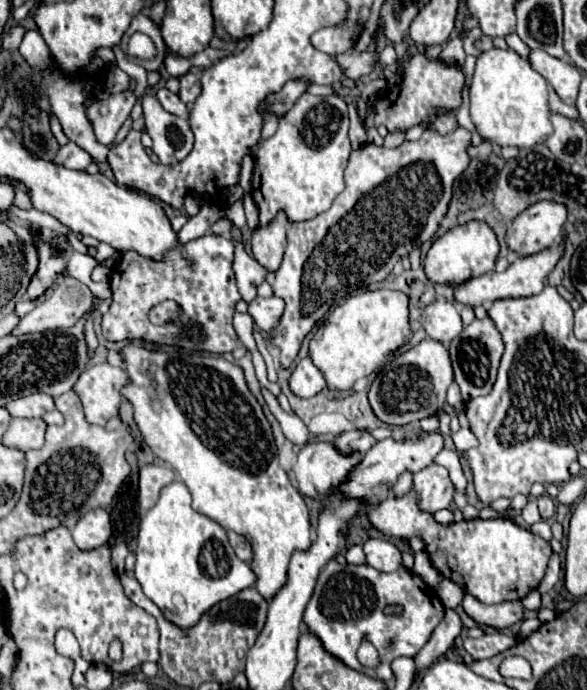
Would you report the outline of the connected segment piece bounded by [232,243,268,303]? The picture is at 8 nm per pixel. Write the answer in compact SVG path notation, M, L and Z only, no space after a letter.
M236 243L236 253L234 253L234 273L236 273L236 281L238 281L238 289L240 295L246 303L250 303L256 297L256 289L260 283L266 281L268 271L244 251L242 243Z

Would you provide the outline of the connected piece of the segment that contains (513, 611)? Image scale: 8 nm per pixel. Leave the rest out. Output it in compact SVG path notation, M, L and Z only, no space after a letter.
M466 593L462 607L476 623L490 625L496 629L514 627L524 617L524 607L520 601L502 601L496 605L486 605L486 603L480 603L476 597Z

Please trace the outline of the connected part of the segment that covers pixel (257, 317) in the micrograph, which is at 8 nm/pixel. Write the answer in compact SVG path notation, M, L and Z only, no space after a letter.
M256 297L248 305L248 313L260 331L270 333L280 323L280 317L284 313L284 301L280 297Z

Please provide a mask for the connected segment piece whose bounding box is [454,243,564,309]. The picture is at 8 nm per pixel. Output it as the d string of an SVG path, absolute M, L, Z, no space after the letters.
M562 243L558 247L550 247L550 249L544 249L536 255L530 255L530 257L520 257L516 259L506 271L502 273L484 273L476 279L468 279L464 281L462 285L454 287L454 301L464 305L464 307L472 307L476 309L478 305L482 303L492 303L492 301L498 301L498 299L520 299L520 297L530 297L530 295L536 295L544 289L544 283L546 283L546 275L554 269L554 265L558 263L558 259L562 257L564 253L564 247Z

